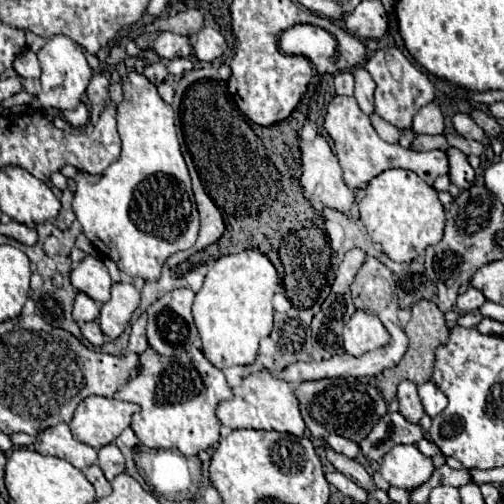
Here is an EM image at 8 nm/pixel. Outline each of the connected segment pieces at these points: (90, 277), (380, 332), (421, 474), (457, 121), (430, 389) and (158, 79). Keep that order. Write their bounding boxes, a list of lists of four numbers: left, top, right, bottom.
[[71,255,111,303],[343,309,391,357],[381,445,433,489],[453,113,485,141],[419,381,447,417],[144,62,168,84]]

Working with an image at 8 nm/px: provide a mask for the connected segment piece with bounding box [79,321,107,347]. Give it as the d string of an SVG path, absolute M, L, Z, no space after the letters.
M89 321L89 323L79 323L79 327L81 327L81 333L83 333L83 337L87 337L95 347L101 347L105 341L107 341L107 337L103 335L103 331L101 331L101 327L97 325L97 321Z

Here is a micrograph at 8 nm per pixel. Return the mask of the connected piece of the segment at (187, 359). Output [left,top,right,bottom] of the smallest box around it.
[115,347,233,457]

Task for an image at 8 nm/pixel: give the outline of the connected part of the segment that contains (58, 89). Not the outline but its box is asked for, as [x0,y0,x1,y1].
[37,35,91,109]

